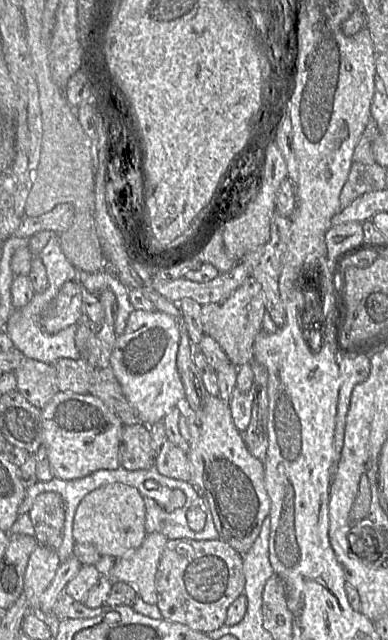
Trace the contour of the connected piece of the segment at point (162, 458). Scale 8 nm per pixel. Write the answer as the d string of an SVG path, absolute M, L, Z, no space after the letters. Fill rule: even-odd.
M169 441L157 451L154 467L163 476L191 481L191 465L187 451Z

